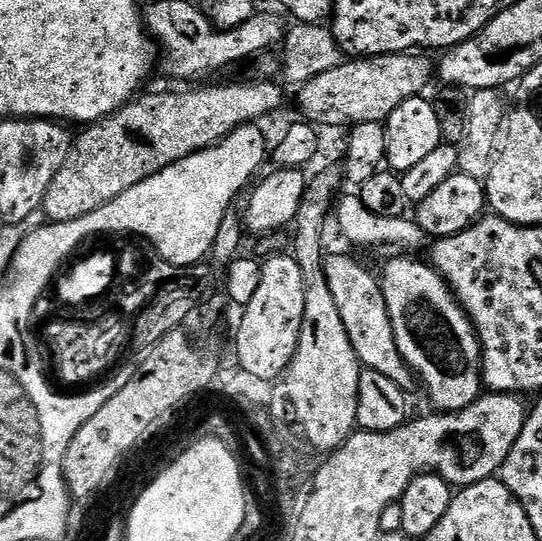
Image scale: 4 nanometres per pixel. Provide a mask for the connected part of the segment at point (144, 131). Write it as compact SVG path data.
M276 81L264 82L268 83L220 83L217 87L200 87L197 91L160 91L157 95L140 93L133 98L132 102L127 103L125 107L119 107L113 115L108 115L104 119L98 120L97 123L87 124L81 130L84 132L81 135L77 134L73 138L70 153L66 157L66 161L62 161L62 169L58 169L58 173L54 176L54 181L50 181L50 189L46 189L46 197L44 198L42 208L45 220L49 223L65 223L66 221L74 221L78 217L86 217L86 213L94 213L94 209L102 209L102 205L114 201L114 197L126 193L126 189L134 189L134 185L146 181L146 177L154 177L154 173L158 173L170 165L174 165L178 161L182 161L186 157L190 157L194 153L198 153L202 149L222 141L222 137L226 137L233 129L241 127L243 123L256 123L260 121L263 115L268 115L271 111L278 110L284 103L284 91L278 84L272 83Z

